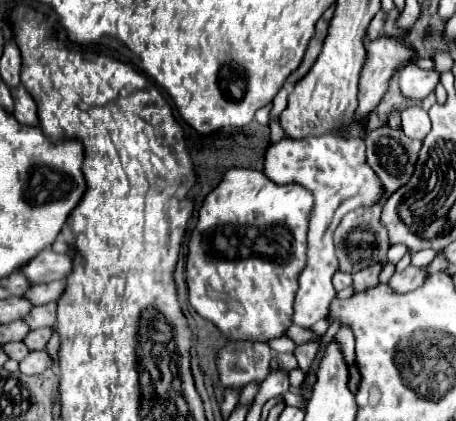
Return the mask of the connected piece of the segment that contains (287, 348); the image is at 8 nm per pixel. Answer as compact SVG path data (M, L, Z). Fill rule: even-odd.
M286 336L272 339L268 342L268 345L273 351L281 353L293 353L296 347L296 344L293 342L293 340Z

